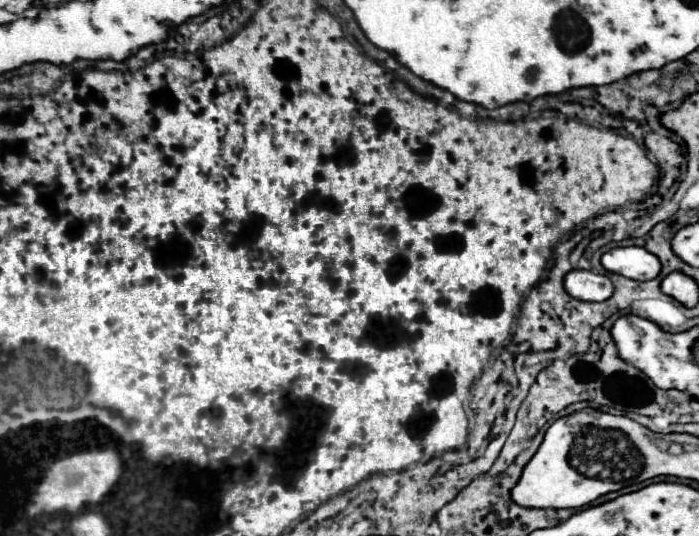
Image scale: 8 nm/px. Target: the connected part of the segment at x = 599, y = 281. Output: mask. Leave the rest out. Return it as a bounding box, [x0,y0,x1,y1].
[565,269,613,301]

